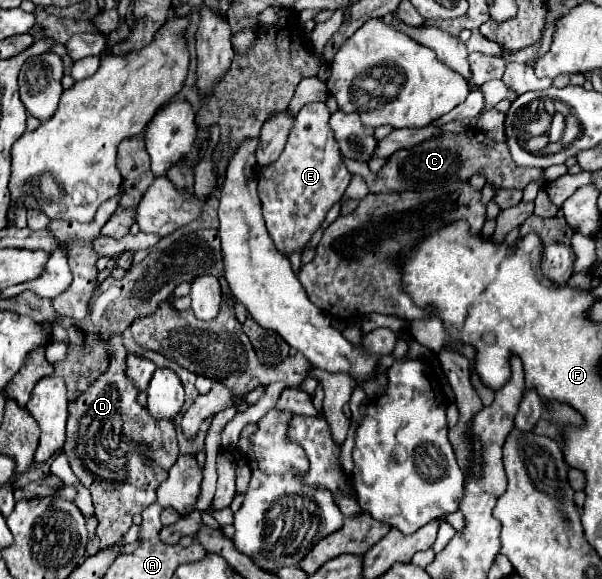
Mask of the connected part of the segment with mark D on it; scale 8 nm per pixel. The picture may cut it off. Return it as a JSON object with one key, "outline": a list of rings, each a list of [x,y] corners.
{"outline":[[[121,337],[109,345],[109,371],[101,375],[89,389],[73,403],[69,403],[69,417],[67,417],[67,437],[63,445],[63,453],[69,459],[69,465],[73,473],[79,477],[79,481],[91,491],[95,517],[99,519],[97,535],[101,539],[101,549],[117,543],[133,525],[133,515],[141,513],[145,507],[149,507],[155,501],[155,489],[157,485],[167,477],[167,471],[177,461],[179,447],[177,447],[177,433],[173,421],[153,421],[149,413],[145,413],[145,407],[137,403],[137,391],[133,385],[129,385],[129,379],[125,377],[125,347],[121,343]]]}

